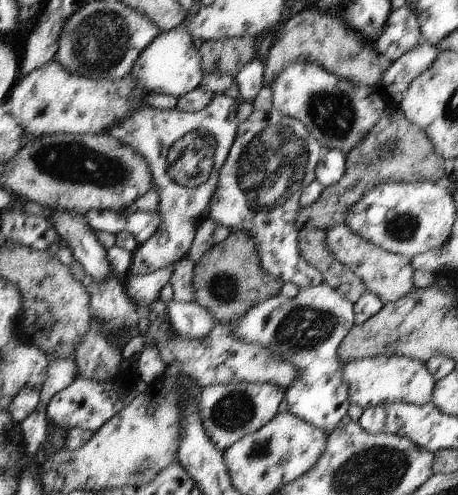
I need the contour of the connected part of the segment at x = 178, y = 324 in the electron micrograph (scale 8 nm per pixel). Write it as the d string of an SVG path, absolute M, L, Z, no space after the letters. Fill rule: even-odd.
M170 301L167 307L169 322L177 335L193 341L203 341L216 328L217 319L196 302Z

